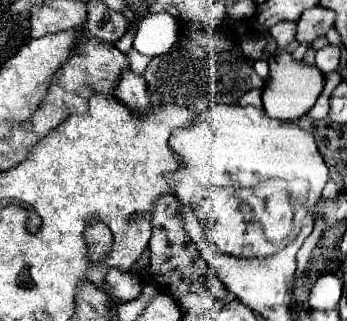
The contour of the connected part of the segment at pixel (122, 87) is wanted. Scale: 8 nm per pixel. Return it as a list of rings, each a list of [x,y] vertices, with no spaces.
[[[125,70],[115,88],[117,88],[115,98],[121,100],[123,104],[127,104],[131,110],[135,110],[135,112],[149,110],[151,102],[147,96],[147,86],[145,86],[143,74],[135,74],[131,70]]]

